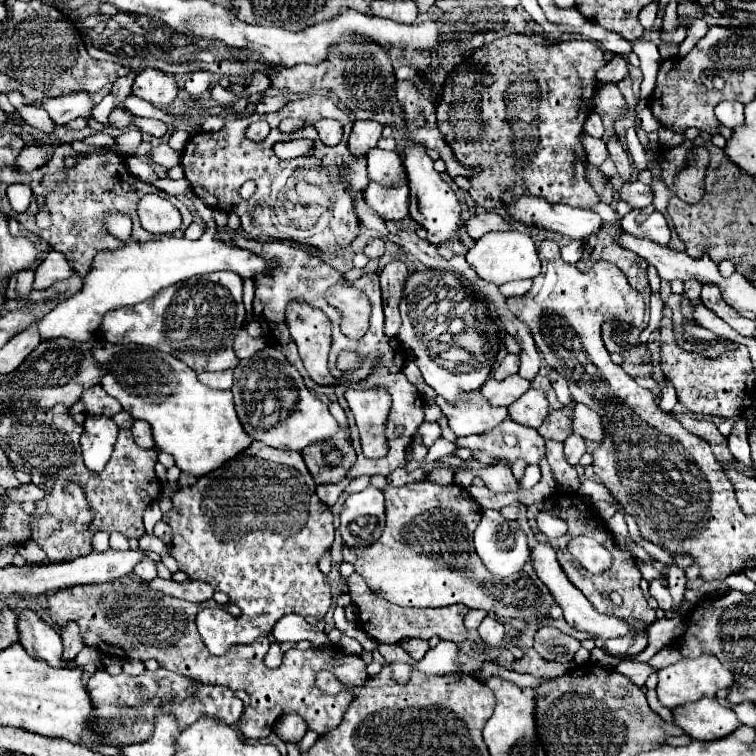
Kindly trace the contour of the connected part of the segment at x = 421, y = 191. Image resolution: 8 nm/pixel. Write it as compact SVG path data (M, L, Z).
M413 142L413 146L409 150L405 150L403 156L403 166L407 170L407 178L409 178L409 190L411 190L411 204L409 204L409 214L411 218L423 226L427 230L427 240L435 246L447 242L453 234L457 234L461 238L461 244L465 244L467 248L471 248L475 244L475 240L471 240L459 220L461 216L461 204L455 196L455 192L451 190L451 186L441 178L439 172L435 172L433 168L433 160L427 156L427 148L421 142Z

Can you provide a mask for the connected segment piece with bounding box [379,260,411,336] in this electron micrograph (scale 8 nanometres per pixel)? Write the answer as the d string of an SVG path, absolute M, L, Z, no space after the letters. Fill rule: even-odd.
M391 260L379 274L381 294L383 294L383 310L385 310L385 334L397 336L401 326L399 316L399 300L403 296L403 284L411 272L399 260Z

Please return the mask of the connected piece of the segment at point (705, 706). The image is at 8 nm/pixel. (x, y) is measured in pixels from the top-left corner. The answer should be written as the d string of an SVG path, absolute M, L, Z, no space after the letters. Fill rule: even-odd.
M715 698L681 704L673 710L673 722L697 740L717 740L735 732L741 722L731 708L721 706Z

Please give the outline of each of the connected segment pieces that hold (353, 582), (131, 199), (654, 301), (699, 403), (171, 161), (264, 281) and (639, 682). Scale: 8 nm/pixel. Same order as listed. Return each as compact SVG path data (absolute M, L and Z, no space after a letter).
M351 574L349 590L351 590L351 600L359 614L357 624L377 642L397 644L407 638L429 640L433 636L439 636L441 640L451 640L455 644L461 644L467 638L467 630L463 626L463 616L469 612L469 608L463 604L453 604L453 606L445 606L445 608L429 608L429 610L427 608L395 606L395 604L379 598L377 594L373 594L359 574Z
M93 150L93 154L79 158L75 168L65 170L63 190L57 194L57 200L53 204L49 204L51 226L47 230L41 230L35 224L35 214L39 212L39 204L35 202L35 198L31 200L31 206L23 214L15 214L15 220L19 224L23 224L29 232L43 236L43 240L47 240L55 250L61 250L67 256L67 260L73 264L73 270L79 272L81 276L85 276L91 270L91 262L97 252L115 250L115 248L123 246L121 240L107 234L107 230L101 222L101 216L105 212L117 210L121 214L127 214L133 222L133 232L131 232L133 240L147 242L147 240L159 238L159 234L149 234L139 224L139 218L137 218L137 202L145 194L155 194L155 192L159 192L159 190L129 174L123 156L119 156L111 150Z
M652 292L650 296L650 320L648 327L642 331L639 337L639 343L647 343L648 335L653 331L660 329L664 302L660 292Z
M674 342L665 343L661 346L659 364L665 378L673 382L679 402L693 414L735 418L755 402L753 364L745 346L737 346L737 350L729 350L725 356L715 360L701 360L699 354L687 354Z
M159 144L159 146L153 146L149 150L149 156L155 164L161 164L165 168L171 168L171 166L177 166L181 162L181 154L179 152L173 152L169 148L169 144Z
M233 236L233 242L239 244L241 248L247 248L267 260L277 260L279 266L277 270L271 274L271 276L257 276L255 278L255 300L253 300L253 310L255 310L255 320L261 324L263 328L263 336L265 336L265 342L271 344L273 348L281 350L287 360L291 364L295 364L295 368L301 372L301 376L305 378L305 384L311 388L311 378L309 374L305 372L301 360L299 360L299 352L297 352L297 346L295 342L291 340L289 336L289 328L285 324L285 306L289 300L305 300L309 302L311 306L323 310L327 314L327 318L331 318L331 324L333 324L333 342L335 346L335 354L337 356L342 350L345 350L344 340L349 340L341 334L339 330L339 322L341 322L341 316L335 308L331 308L327 302L325 302L325 290L331 286L331 284L337 284L337 280L343 280L343 274L337 272L335 268L331 268L329 264L325 264L321 258L317 256L311 256L307 252L303 252L301 248L295 248L295 246L289 246L287 242L255 242L255 240L247 240L243 236Z
M621 660L619 666L617 666L617 672L627 676L635 686L643 686L647 676L655 670L649 664L643 664L643 662L637 662L637 660Z

